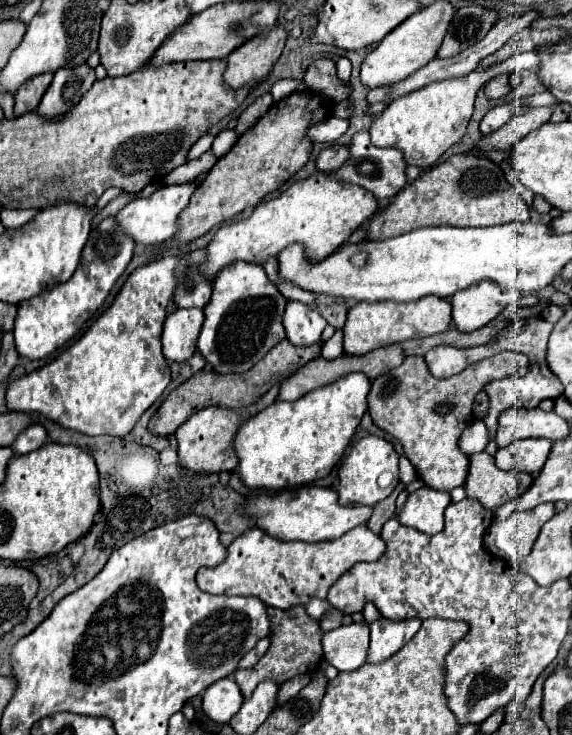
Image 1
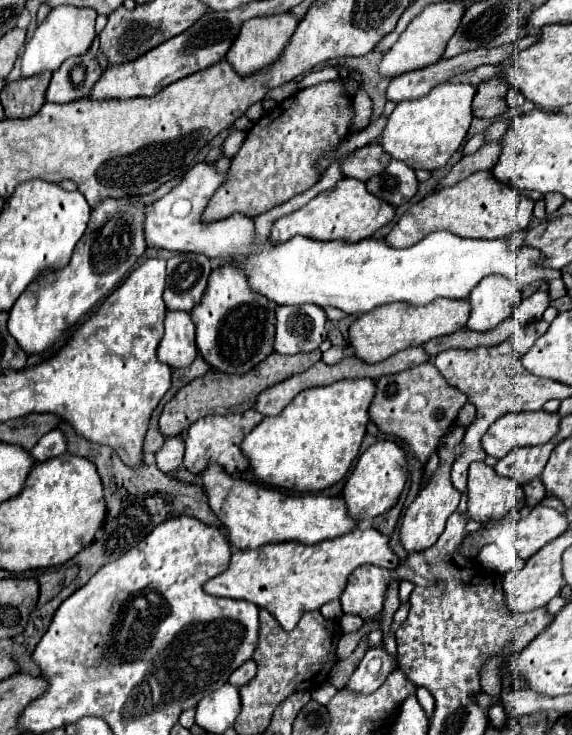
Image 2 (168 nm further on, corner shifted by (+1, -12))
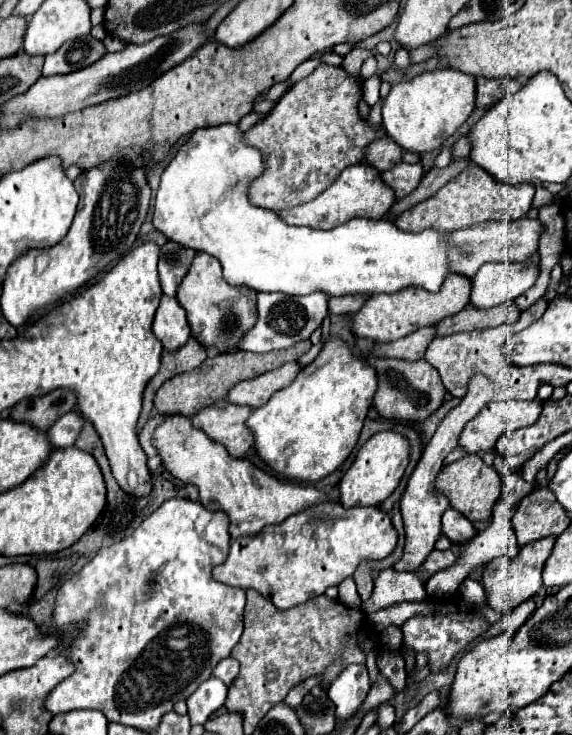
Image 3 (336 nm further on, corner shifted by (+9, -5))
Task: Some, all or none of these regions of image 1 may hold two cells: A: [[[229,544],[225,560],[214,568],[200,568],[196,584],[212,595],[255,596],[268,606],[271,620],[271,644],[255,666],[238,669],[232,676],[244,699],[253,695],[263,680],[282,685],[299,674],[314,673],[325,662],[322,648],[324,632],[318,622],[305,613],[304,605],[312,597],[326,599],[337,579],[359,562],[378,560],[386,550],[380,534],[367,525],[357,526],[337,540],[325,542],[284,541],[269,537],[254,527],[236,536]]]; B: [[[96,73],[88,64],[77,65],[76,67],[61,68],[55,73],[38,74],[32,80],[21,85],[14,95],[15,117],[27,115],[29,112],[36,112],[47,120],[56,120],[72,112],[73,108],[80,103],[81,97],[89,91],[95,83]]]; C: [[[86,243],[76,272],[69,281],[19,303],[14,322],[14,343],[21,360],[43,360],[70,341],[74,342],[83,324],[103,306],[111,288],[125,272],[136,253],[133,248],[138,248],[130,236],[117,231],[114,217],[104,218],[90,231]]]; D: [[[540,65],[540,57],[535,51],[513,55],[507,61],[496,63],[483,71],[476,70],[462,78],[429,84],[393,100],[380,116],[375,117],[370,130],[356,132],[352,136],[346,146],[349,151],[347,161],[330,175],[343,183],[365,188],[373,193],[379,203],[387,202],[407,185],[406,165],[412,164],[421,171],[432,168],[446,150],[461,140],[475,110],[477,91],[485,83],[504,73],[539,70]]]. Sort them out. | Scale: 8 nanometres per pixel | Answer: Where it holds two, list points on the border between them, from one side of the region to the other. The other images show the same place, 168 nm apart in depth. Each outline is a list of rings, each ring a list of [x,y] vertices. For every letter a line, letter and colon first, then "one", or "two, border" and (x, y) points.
A: two, border (303, 605), (293, 605), (287, 609), (268, 607)
B: two, border (54, 73), (50, 84), (38, 103), (36, 111)
C: one
D: two, border (368, 131), (369, 140), (373, 144), (381, 147), (395, 147), (402, 154), (406, 164)

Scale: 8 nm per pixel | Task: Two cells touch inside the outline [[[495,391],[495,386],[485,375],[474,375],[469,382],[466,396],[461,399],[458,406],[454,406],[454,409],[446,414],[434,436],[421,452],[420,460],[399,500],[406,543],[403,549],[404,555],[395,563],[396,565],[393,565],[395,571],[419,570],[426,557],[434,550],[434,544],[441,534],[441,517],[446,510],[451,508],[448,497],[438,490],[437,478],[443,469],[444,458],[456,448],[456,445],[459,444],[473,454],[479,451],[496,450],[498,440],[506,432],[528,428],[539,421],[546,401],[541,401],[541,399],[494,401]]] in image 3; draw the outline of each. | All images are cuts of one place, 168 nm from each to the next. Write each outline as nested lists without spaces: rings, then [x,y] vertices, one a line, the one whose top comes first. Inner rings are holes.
[[[476,374],[469,382],[468,392],[461,399],[458,406],[454,406],[443,421],[438,425],[434,436],[428,441],[425,449],[421,452],[420,460],[416,464],[412,476],[408,479],[406,490],[402,495],[400,512],[402,513],[403,527],[406,534],[404,549],[401,559],[394,566],[398,572],[416,571],[424,564],[426,557],[434,550],[434,544],[441,534],[441,517],[446,510],[451,508],[450,501],[436,485],[438,475],[443,469],[444,458],[452,452],[459,444],[459,437],[468,422],[472,421],[480,410],[488,402],[493,400],[496,388],[483,374]]]
[[[541,399],[533,400],[504,400],[488,402],[484,405],[484,408],[480,410],[480,413],[468,422],[462,430],[462,434],[459,437],[459,445],[464,447],[469,453],[476,454],[479,451],[488,452],[490,450],[496,450],[496,444],[502,435],[506,432],[531,427],[539,421],[546,401]]]

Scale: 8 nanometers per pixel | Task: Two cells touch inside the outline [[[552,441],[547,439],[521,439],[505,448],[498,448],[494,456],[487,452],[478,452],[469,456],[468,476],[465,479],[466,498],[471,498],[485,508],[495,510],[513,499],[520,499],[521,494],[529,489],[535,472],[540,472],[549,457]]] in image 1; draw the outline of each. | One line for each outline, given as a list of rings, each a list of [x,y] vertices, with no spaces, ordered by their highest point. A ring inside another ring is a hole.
[[[547,439],[516,440],[505,448],[498,448],[494,455],[495,465],[503,471],[518,470],[535,474],[543,469],[553,443]]]
[[[478,452],[469,456],[468,476],[465,479],[466,498],[471,498],[485,508],[495,510],[513,499],[520,499],[521,494],[529,489],[533,482],[533,476],[527,472],[518,470],[503,471],[495,465],[494,456],[487,452]]]

